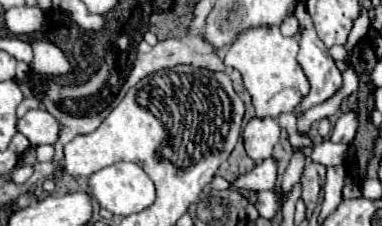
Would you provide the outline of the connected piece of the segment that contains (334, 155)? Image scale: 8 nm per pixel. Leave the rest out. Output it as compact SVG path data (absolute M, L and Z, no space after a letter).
M324 140L322 144L314 146L312 150L312 160L326 164L326 166L338 166L344 164L346 156L348 156L348 146L346 144L334 144L330 140Z

